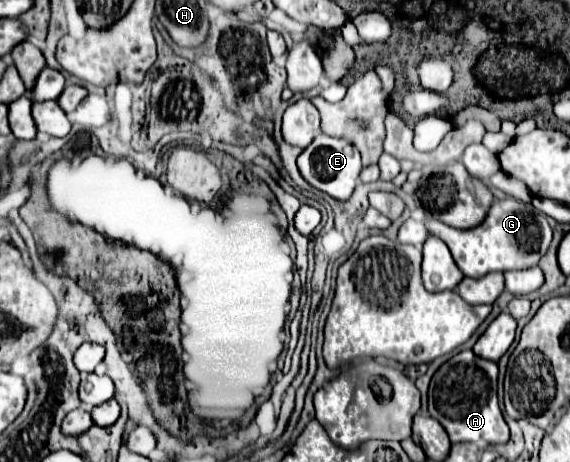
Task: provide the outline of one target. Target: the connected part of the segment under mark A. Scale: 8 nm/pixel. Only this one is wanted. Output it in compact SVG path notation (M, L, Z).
M462 350L442 364L430 382L428 412L436 418L450 436L450 442L480 442L504 444L510 438L496 394L498 366L492 360L478 358L472 350Z

